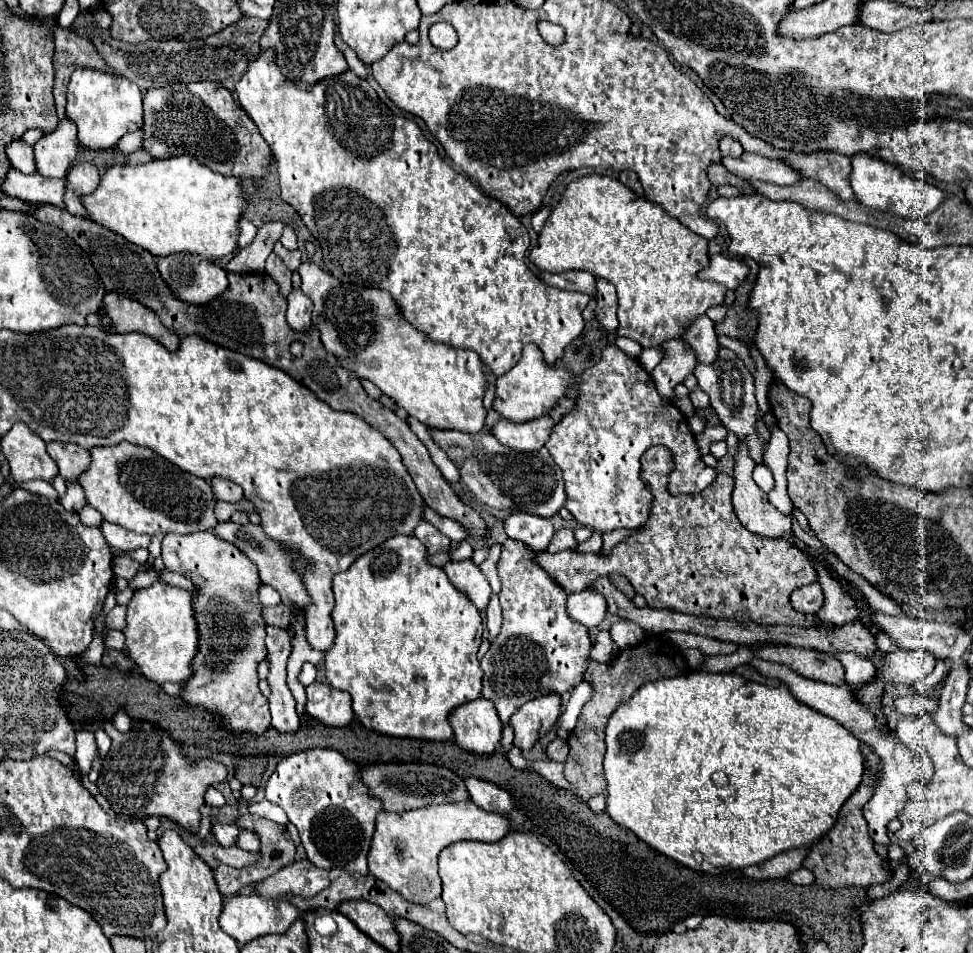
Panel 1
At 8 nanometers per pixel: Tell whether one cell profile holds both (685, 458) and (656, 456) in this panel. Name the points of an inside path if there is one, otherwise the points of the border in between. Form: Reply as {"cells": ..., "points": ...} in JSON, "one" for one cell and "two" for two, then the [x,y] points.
{"cells":"two","points":[[638,530],[646,525],[654,499],[654,495],[641,477],[642,456],[652,446],[662,445],[671,450],[671,453],[674,455],[675,464]]}

